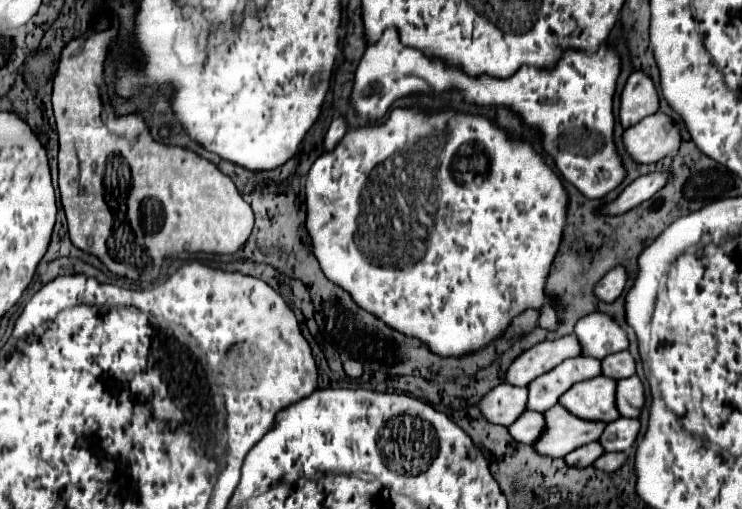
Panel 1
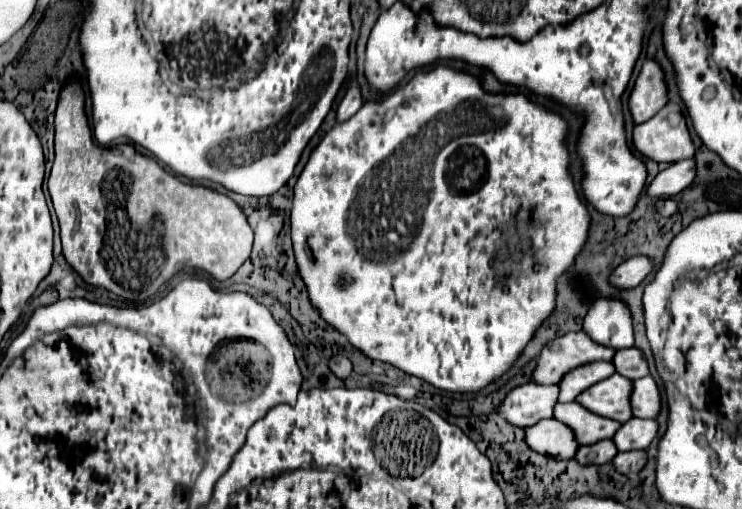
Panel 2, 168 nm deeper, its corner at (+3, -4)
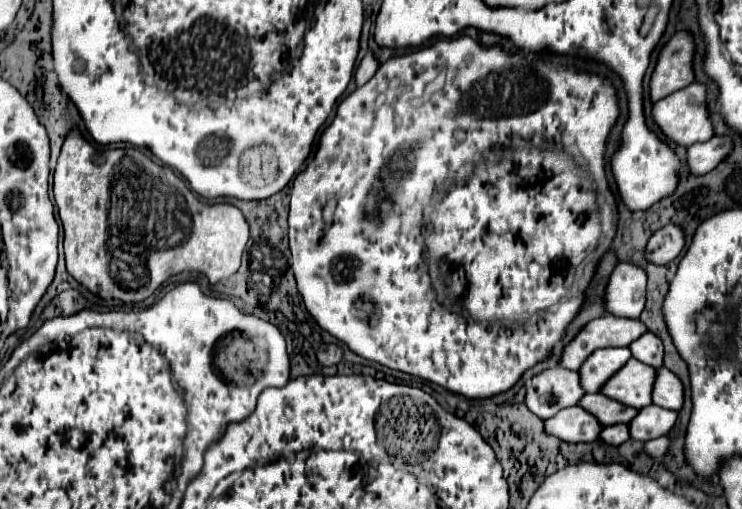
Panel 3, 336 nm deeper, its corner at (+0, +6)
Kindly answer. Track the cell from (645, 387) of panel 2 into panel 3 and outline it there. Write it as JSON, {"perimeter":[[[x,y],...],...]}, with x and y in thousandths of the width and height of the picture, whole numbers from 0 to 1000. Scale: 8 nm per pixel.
{"perimeter":[[[895,719],[887,723],[881,766],[879,766],[879,794],[900,802],[900,806],[916,806],[919,790],[922,790],[919,750],[900,723]]]}

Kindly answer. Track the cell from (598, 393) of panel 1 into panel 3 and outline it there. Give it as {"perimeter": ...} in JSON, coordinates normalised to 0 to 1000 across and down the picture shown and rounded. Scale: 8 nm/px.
{"perimeter":[[[849,703],[825,743],[817,747],[817,754],[809,762],[809,774],[863,806],[879,794],[876,774],[881,735],[884,735],[881,723],[865,715],[863,707]]]}

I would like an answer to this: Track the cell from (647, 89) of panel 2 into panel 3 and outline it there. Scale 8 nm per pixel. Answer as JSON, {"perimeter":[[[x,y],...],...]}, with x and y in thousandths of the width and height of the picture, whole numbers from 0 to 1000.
{"perimeter":[[[914,63],[895,86],[876,153],[879,200],[887,200],[898,185],[906,185],[935,161],[933,102],[935,83],[927,63]]]}

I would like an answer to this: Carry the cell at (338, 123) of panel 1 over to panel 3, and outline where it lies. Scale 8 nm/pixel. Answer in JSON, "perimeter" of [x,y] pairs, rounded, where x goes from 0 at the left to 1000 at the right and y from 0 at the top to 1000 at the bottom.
{"perimeter":[[[496,102],[496,106],[488,114],[485,130],[480,134],[480,145],[477,145],[480,169],[491,169],[491,165],[493,165],[493,161],[507,145],[507,138],[509,138],[509,122],[504,118],[501,102]]]}

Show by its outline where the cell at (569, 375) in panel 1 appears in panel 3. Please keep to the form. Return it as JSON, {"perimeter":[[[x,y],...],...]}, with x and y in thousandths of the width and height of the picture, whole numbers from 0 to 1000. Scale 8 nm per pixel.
{"perimeter":[[[814,684],[798,692],[779,727],[784,762],[790,770],[806,770],[814,747],[819,747],[827,731],[833,731],[846,707],[849,707],[846,684]]]}

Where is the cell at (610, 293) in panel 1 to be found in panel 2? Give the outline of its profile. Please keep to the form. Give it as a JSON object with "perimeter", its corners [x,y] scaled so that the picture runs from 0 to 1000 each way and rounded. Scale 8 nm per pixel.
{"perimeter":[[[853,503],[829,527],[829,534],[823,538],[823,558],[832,566],[856,566],[880,534],[880,527],[883,527],[880,507]]]}

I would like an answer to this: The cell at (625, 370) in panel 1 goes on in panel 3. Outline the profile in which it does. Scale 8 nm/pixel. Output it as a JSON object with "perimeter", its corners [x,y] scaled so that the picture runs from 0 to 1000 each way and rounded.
{"perimeter":[[[879,652],[865,656],[860,668],[854,668],[849,680],[852,703],[879,719],[879,723],[889,723],[892,719],[892,695],[895,695],[895,680],[889,672],[887,660],[881,660]]]}

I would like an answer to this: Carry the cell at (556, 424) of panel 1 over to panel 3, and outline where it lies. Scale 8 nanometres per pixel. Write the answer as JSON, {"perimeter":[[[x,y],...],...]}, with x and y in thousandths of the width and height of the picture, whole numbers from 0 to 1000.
{"perimeter":[[[787,774],[784,786],[779,790],[779,798],[784,798],[790,809],[795,809],[798,817],[803,817],[803,825],[811,837],[825,837],[825,833],[846,833],[846,825],[852,825],[857,817],[860,806],[841,798],[830,786],[822,786],[811,774]]]}

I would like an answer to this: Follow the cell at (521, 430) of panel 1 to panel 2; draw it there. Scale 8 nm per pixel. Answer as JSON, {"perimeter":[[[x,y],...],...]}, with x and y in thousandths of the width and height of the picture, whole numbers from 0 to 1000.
{"perimeter":[[[732,825],[716,841],[708,841],[708,864],[716,884],[745,896],[751,904],[767,904],[775,896],[780,872],[772,845],[753,825]]]}

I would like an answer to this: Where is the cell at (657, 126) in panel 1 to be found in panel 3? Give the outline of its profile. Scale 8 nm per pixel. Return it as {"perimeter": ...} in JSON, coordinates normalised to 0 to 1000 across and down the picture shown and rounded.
{"perimeter":[[[930,165],[892,196],[887,196],[879,212],[879,232],[881,244],[911,283],[916,287],[933,287],[938,279],[951,279],[962,267],[960,244],[954,236],[954,220],[951,220],[951,173],[946,165]]]}

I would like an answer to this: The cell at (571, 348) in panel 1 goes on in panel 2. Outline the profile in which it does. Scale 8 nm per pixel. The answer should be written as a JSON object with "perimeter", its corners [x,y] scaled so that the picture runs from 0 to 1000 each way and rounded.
{"perimeter":[[[786,648],[767,652],[732,684],[718,747],[729,754],[753,754],[767,727],[802,707],[823,707],[826,699],[826,684],[799,672]]]}

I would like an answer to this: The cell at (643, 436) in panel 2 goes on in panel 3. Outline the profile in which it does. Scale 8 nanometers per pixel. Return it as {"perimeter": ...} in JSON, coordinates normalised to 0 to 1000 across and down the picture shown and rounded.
{"perimeter":[[[876,794],[876,798],[860,806],[860,813],[854,817],[854,825],[846,829],[849,861],[871,868],[871,864],[895,857],[908,837],[911,817],[914,813],[908,806],[898,806],[898,802]]]}

